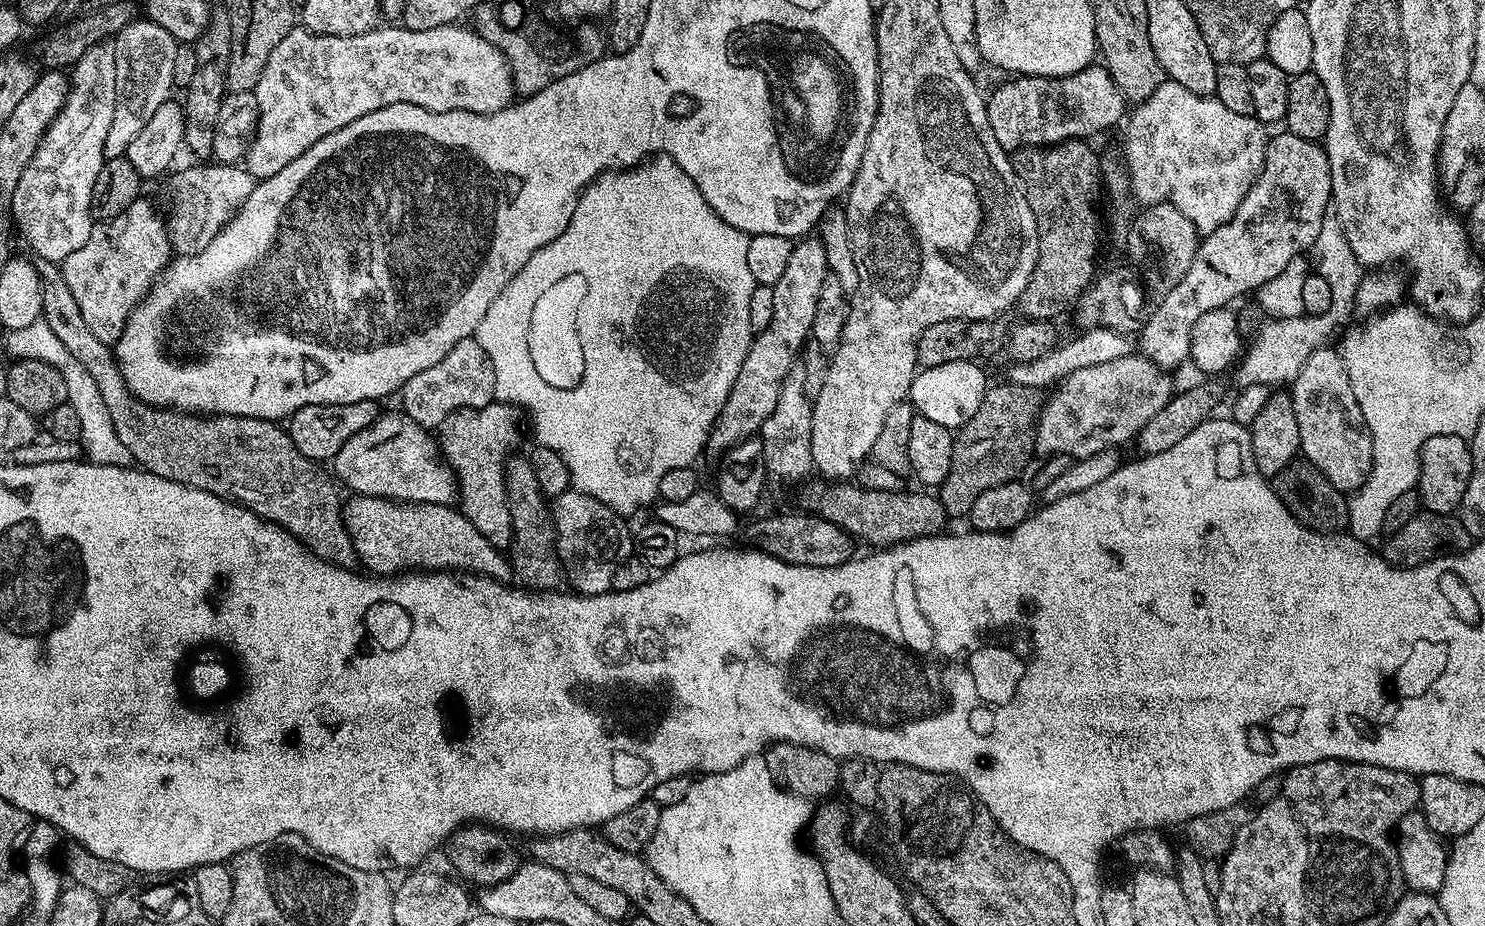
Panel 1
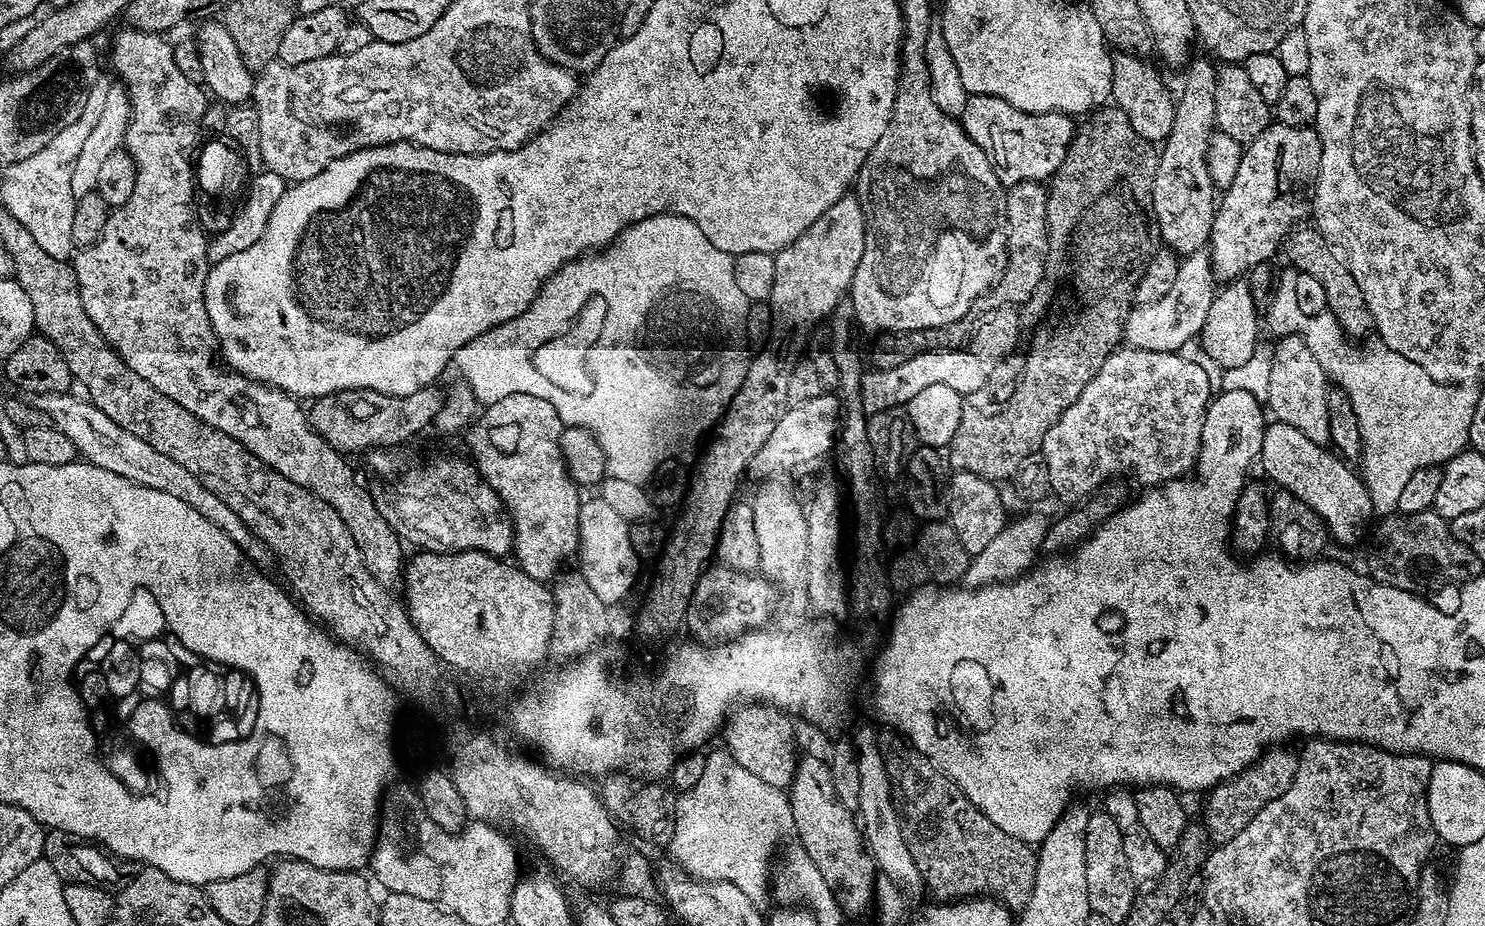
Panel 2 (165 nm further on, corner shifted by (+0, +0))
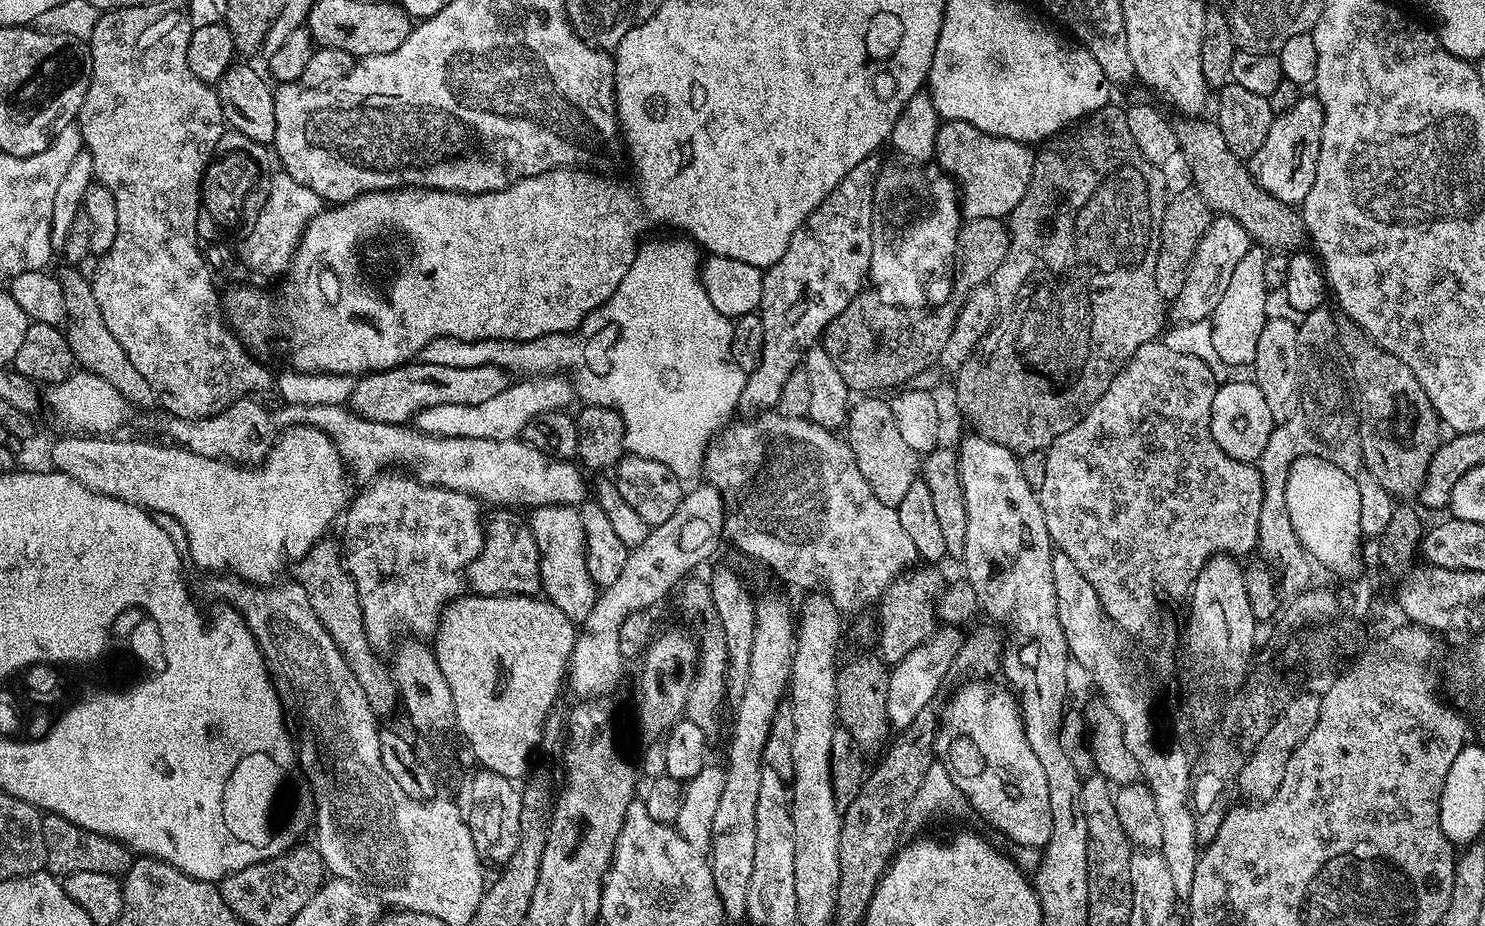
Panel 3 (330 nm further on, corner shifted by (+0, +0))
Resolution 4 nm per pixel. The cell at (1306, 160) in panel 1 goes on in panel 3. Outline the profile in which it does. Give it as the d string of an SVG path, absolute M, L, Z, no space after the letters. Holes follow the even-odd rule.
M1315 94L1301 95L1290 110L1279 113L1272 121L1270 134L1266 134L1266 142L1250 157L1250 171L1256 184L1283 204L1303 205L1310 186L1314 186L1323 125L1322 102Z

